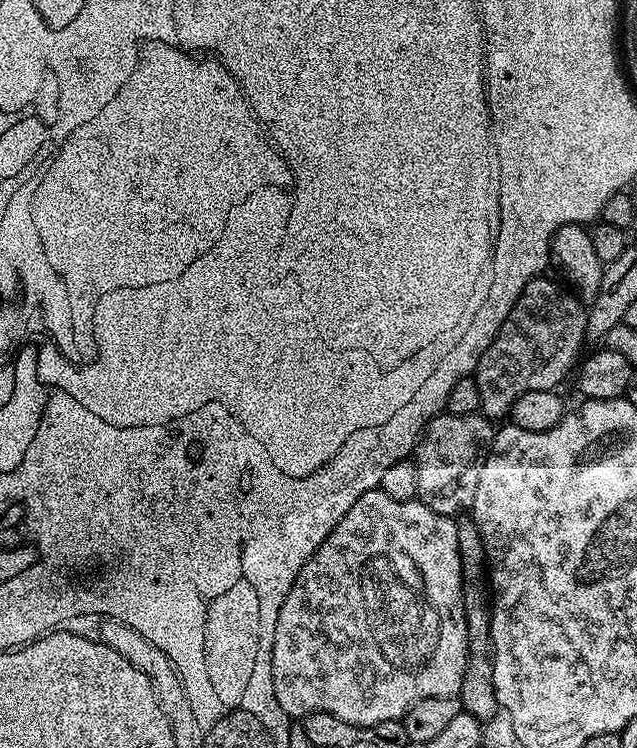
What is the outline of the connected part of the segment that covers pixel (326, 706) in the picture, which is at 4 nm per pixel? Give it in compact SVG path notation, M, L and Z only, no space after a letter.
M379 488L362 494L362 498L346 510L338 526L330 530L326 542L322 542L306 566L302 566L294 586L290 586L290 594L286 594L282 602L282 610L278 610L272 647L274 698L278 698L278 706L282 706L289 718L325 712L342 718L342 722L373 728L378 722L403 721L410 706L422 702L422 698L446 698L459 693L462 674L466 674L468 665L468 638L462 638L462 632L454 632L450 624L444 626L444 648L438 648L436 658L424 670L424 662L436 642L436 616L404 586L394 586L394 576L384 558L398 558L398 554L404 552L416 560L430 586L436 582L438 586L446 586L446 552L436 560L432 542L446 538L446 534L452 536L457 527L453 517L430 510L420 499L398 502Z

